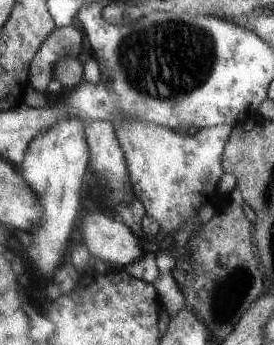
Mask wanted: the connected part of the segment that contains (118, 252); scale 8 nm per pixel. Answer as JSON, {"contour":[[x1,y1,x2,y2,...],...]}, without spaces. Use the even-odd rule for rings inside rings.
{"contour":[[89,213,77,229,81,233,79,243,87,247,89,257,95,261,99,259,107,265,125,267,145,253,139,245,141,239,137,239,121,219,117,221,101,213]]}

